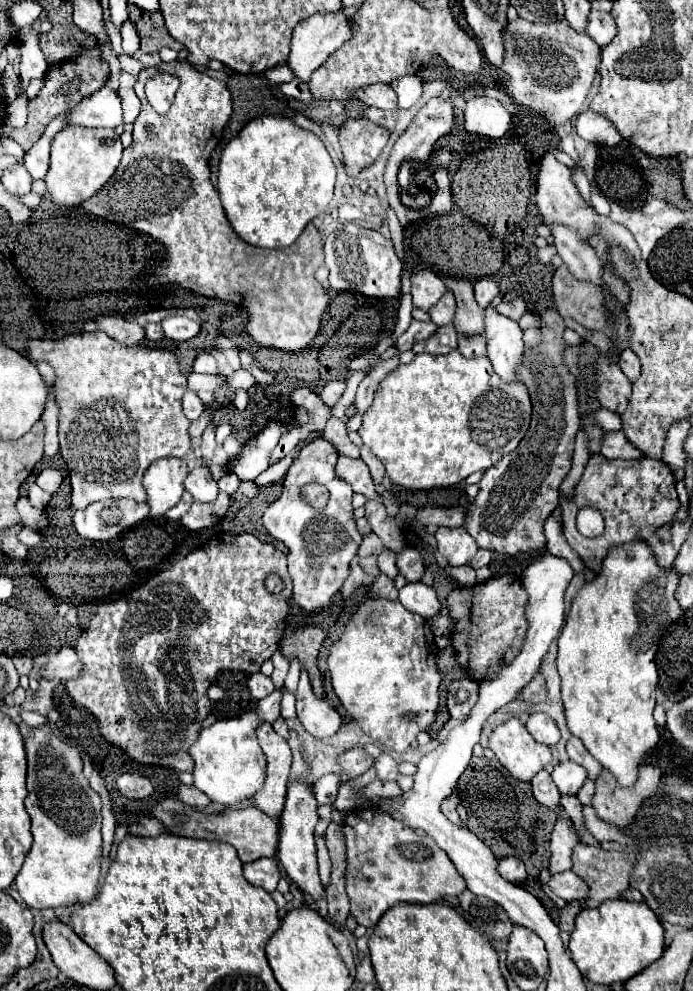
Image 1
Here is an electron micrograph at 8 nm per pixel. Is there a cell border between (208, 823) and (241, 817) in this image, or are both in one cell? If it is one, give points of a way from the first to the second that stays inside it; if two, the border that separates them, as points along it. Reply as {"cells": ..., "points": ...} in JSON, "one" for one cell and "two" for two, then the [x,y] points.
{"cells":"one","points":[[224,823]]}

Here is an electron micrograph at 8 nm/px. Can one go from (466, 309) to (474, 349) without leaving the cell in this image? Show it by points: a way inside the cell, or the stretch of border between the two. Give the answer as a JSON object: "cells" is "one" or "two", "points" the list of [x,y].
{"cells":"two","points":[[458,335],[470,339],[472,339],[472,337],[475,336],[484,337]]}

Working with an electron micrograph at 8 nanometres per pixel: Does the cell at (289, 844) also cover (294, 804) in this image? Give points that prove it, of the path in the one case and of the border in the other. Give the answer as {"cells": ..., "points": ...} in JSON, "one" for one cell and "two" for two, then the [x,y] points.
{"cells":"one","points":[[292,824]]}

